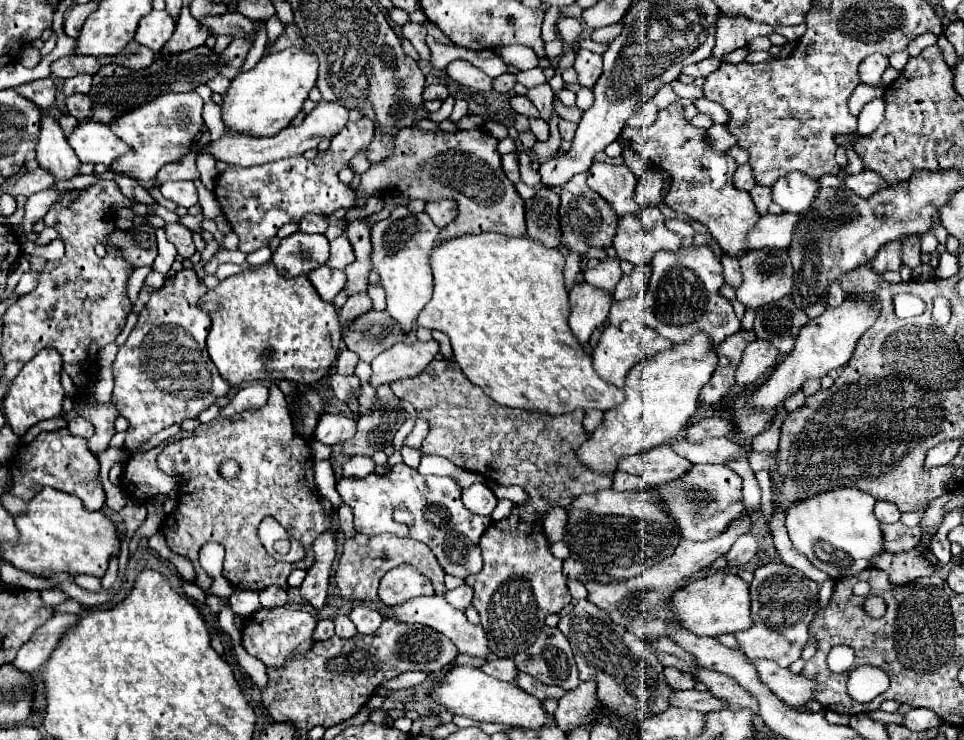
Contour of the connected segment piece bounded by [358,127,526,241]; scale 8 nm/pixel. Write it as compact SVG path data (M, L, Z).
M408 127L408 129L402 129L398 135L396 135L396 149L394 149L394 155L388 159L388 161L382 161L380 165L372 165L366 173L362 173L362 181L360 181L360 191L358 191L358 201L364 203L368 197L372 195L380 195L384 191L394 191L398 189L400 193L406 193L410 199L420 199L420 197L440 197L440 199L454 199L458 203L458 217L454 221L454 227L446 227L444 229L444 235L440 235L440 239L444 237L444 241L448 239L454 239L454 237L462 237L466 233L486 233L486 231L496 231L496 233L504 233L504 235L510 235L510 237L522 237L526 233L526 221L524 221L524 201L522 197L516 193L512 181L508 181L508 177L504 175L502 171L502 165L500 165L500 153L496 151L496 145L498 145L498 139L494 139L492 135L488 135L484 129L470 129L470 131L456 131L456 133L444 133L444 131L422 131L418 127Z

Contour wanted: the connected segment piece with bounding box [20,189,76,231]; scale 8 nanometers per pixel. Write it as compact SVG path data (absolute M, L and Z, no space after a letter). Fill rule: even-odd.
M44 189L44 191L40 191L40 193L30 195L30 197L26 199L26 205L24 205L26 215L24 215L24 225L20 227L20 231L32 231L32 223L38 221L38 219L42 219L42 217L48 213L50 205L52 205L60 195L74 195L74 193L76 193L76 191L62 191L62 193L58 193L58 191L54 191L54 189Z

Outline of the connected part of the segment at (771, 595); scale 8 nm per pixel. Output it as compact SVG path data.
M766 563L754 571L750 597L754 627L744 633L736 633L740 649L748 659L772 659L780 667L788 667L800 659L808 641L808 623L818 611L818 583L784 563Z

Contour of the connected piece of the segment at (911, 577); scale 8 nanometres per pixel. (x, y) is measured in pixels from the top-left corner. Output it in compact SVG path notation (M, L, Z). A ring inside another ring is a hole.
M922 545L914 547L908 553L888 553L884 551L874 561L876 569L888 573L892 585L908 585L920 577L930 577L934 573L934 565L922 557Z

